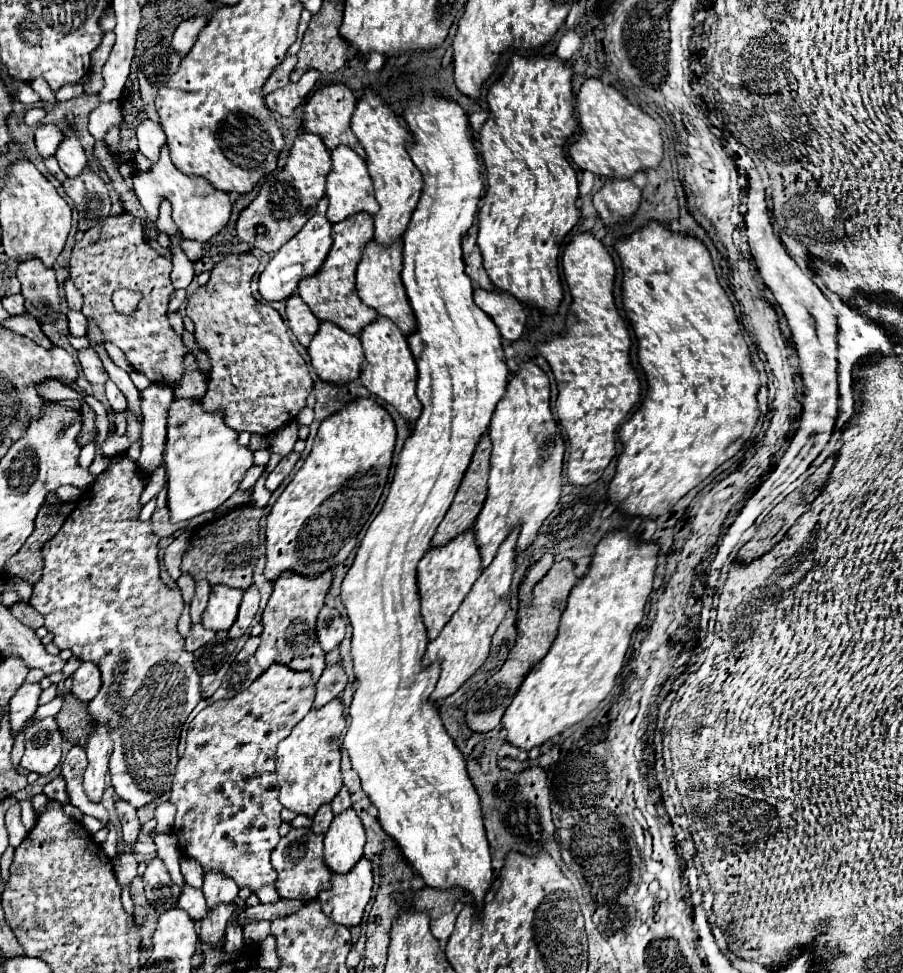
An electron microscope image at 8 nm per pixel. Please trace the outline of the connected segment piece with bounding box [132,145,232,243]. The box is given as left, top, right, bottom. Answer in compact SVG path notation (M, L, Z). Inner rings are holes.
M166 145L160 149L160 159L148 171L136 172L132 176L132 181L138 200L147 213L147 227L152 231L157 231L158 208L163 197L172 203L172 219L178 225L184 239L194 239L194 241L204 243L210 237L214 237L216 233L220 233L230 219L230 213L232 213L230 195L208 185L208 181L204 177L182 173L170 161L170 153L168 153Z

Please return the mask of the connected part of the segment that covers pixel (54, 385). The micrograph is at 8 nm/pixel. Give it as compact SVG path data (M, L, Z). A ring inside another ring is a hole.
M44 379L36 383L36 389L40 395L50 395L50 401L64 401L64 399L80 399L80 393L72 387L66 387L58 379Z

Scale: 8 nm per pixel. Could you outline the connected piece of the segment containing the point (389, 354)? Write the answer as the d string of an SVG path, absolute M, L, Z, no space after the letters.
M380 315L362 329L360 341L364 347L364 357L366 357L362 373L360 373L360 381L364 383L364 387L372 395L378 395L380 399L392 403L406 421L414 421L420 415L422 405L416 397L418 371L416 371L416 363L410 353L410 347L406 343L406 335L396 325L392 325L388 317Z

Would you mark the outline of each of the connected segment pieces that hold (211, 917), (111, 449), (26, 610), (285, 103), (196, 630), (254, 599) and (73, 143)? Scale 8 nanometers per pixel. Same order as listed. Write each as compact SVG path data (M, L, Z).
M218 905L216 909L210 909L208 915L200 923L200 939L208 945L220 945L226 935L226 923L230 915L236 911L238 905Z
M110 431L104 443L104 457L116 457L120 453L126 453L126 449L130 447L128 435L118 435L116 431Z
M24 601L14 603L14 605L10 607L10 613L12 613L20 623L24 623L24 625L30 627L30 629L38 629L38 627L44 625L44 619L40 617L40 613L36 613L36 611L34 611L28 603L24 603Z
M308 69L298 83L288 83L282 89L276 89L264 97L266 107L270 111L276 111L280 115L292 115L292 111L308 97L308 93L314 89L314 83L318 81L320 73L316 69Z
M196 623L196 625L192 625L190 635L186 637L186 647L188 647L190 651L196 651L198 647L209 643L212 637L214 637L214 631L208 631L208 629L204 629L200 623Z
M254 587L246 589L244 599L242 599L242 605L240 605L240 611L238 611L238 619L236 619L236 623L232 625L232 629L228 631L232 641L240 639L240 637L248 631L248 627L250 627L254 615L256 615L256 611L258 611L258 601L260 601L258 591L256 591Z
M66 135L62 139L62 143L56 149L56 159L60 163L60 169L68 177L80 175L82 169L88 165L88 159L86 159L86 153L82 149L82 143L80 143L78 135Z

